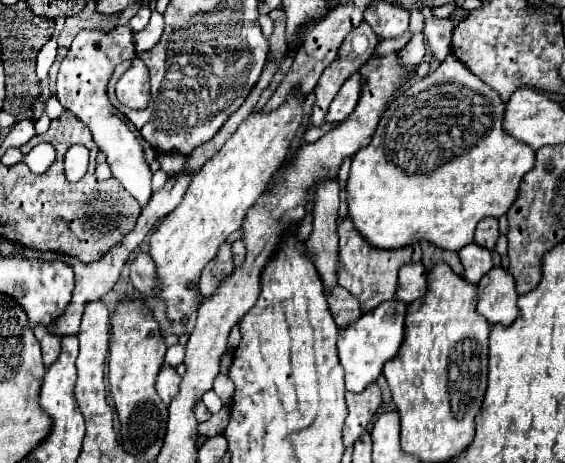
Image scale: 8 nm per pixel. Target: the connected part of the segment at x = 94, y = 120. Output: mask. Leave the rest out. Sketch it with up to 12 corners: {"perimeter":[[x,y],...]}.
{"perimeter":[[130,26],[80,30],[56,98],[86,124],[112,176],[146,206],[142,146],[106,94],[134,60]]}

